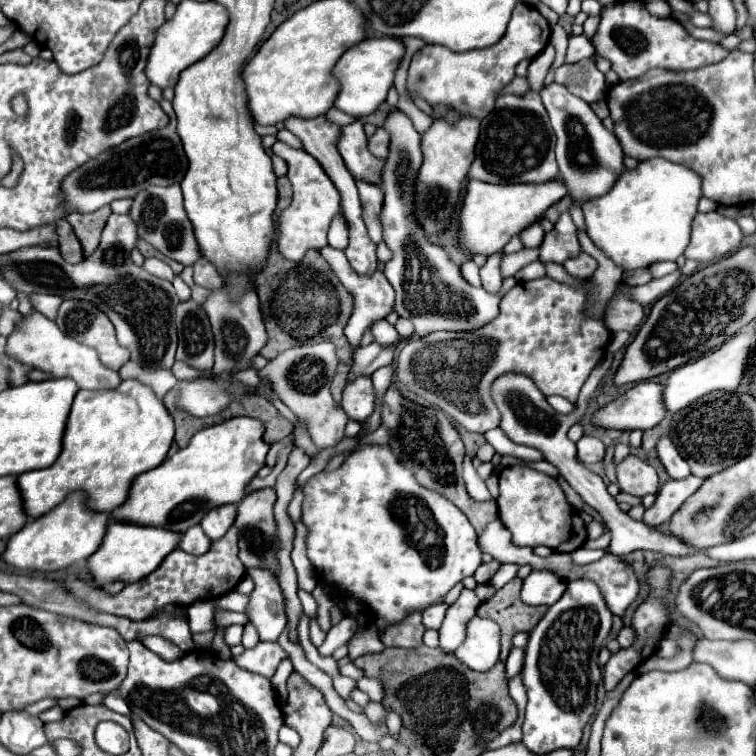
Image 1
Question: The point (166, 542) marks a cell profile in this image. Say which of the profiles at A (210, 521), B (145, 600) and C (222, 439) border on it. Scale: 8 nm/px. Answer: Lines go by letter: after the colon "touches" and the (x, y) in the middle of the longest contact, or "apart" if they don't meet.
A: apart
B: touches (154, 569)
C: touches (146, 526)

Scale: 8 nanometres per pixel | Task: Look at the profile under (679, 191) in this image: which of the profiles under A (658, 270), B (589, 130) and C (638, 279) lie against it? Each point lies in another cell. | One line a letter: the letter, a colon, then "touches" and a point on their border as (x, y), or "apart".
A: touches (661, 260)
B: touches (608, 191)
C: touches (635, 269)

